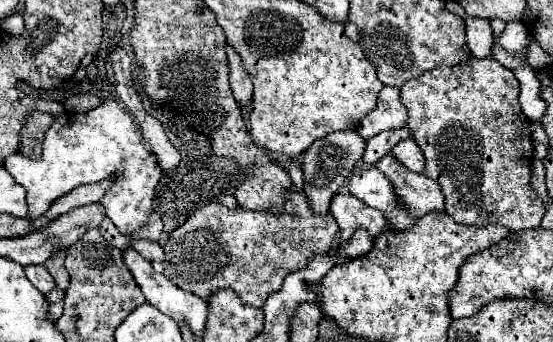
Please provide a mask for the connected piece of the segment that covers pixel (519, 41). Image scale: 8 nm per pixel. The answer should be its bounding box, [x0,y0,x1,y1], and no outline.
[496,21,528,57]

